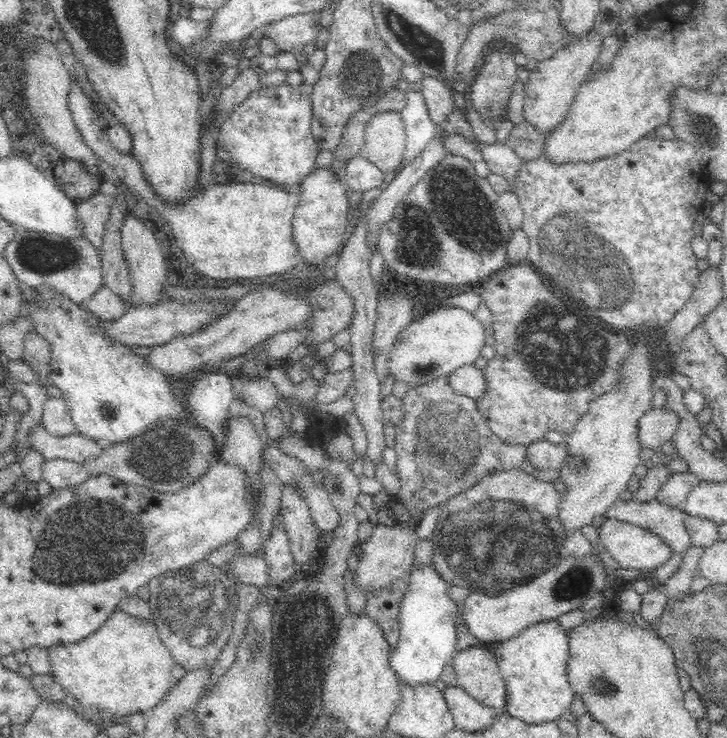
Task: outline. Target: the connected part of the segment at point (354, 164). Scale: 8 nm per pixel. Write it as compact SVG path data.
M359 154L351 158L342 169L340 180L348 191L364 193L372 188L378 188L384 180L382 173L375 164L362 158Z

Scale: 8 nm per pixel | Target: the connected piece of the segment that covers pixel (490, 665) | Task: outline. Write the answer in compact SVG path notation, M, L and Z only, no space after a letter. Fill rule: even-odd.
M485 645L457 652L451 665L457 676L457 684L470 696L498 714L505 713L507 687L496 659L493 659L492 652Z

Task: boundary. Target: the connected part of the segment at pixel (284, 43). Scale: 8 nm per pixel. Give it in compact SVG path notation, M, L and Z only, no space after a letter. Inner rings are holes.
M309 12L306 15L285 16L278 22L263 27L259 33L270 38L278 50L300 53L307 44L314 44L320 31L320 14Z

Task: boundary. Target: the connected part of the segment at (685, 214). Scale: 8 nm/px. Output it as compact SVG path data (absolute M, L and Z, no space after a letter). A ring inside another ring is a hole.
M642 137L624 152L614 153L608 157L598 157L592 161L577 159L576 161L552 161L550 157L543 155L534 160L522 161L518 174L512 180L512 192L516 194L524 211L524 220L521 222L522 230L528 235L528 256L532 262L532 268L540 273L546 284L554 291L556 288L570 292L572 298L580 300L580 304L588 306L594 316L604 320L610 330L631 334L636 328L644 328L644 324L660 325L666 327L672 320L674 313L684 308L696 290L701 271L696 267L698 259L690 241L694 238L692 226L696 224L696 218L702 213L705 206L706 190L709 188L708 176L699 163L695 148L678 139L662 139L656 137L650 139Z

